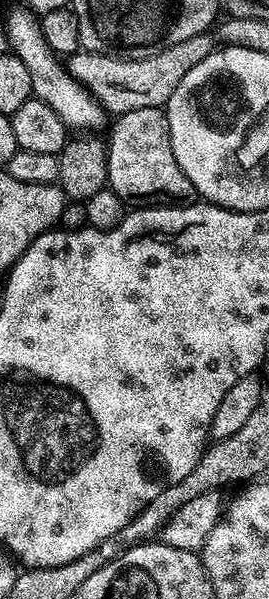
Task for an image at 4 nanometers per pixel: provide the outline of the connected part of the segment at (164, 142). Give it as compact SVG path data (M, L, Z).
M164 108L127 110L116 117L107 135L107 181L119 198L126 202L152 202L157 206L184 206L198 199L191 178L183 174L171 150L171 134Z

